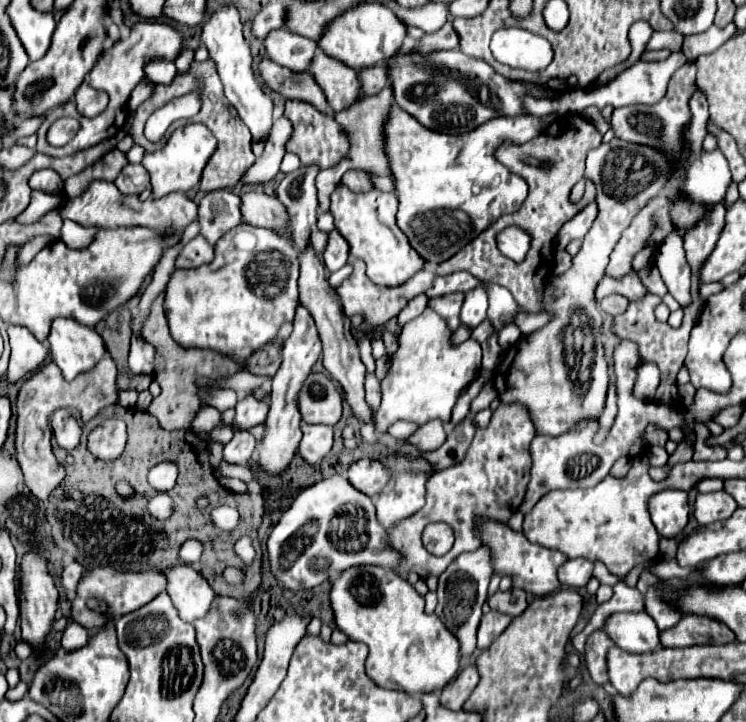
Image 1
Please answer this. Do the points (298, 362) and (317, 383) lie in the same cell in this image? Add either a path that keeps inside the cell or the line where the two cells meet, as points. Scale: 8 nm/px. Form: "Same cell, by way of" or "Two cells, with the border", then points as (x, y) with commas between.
Two cells, with the border (303, 420), (302, 413), (300, 412), (298, 406), (299, 393), (301, 392), (302, 386), (306, 383), (308, 376), (310, 376), (310, 374), (313, 372)

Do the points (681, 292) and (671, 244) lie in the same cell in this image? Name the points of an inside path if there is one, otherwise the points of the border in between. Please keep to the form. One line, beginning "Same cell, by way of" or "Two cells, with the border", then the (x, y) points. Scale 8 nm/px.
Same cell, by way of (679, 292)

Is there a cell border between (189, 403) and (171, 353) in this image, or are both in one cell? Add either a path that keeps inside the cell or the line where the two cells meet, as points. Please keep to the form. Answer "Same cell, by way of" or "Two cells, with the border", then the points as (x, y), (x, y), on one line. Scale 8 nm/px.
Same cell, by way of (177, 377)

